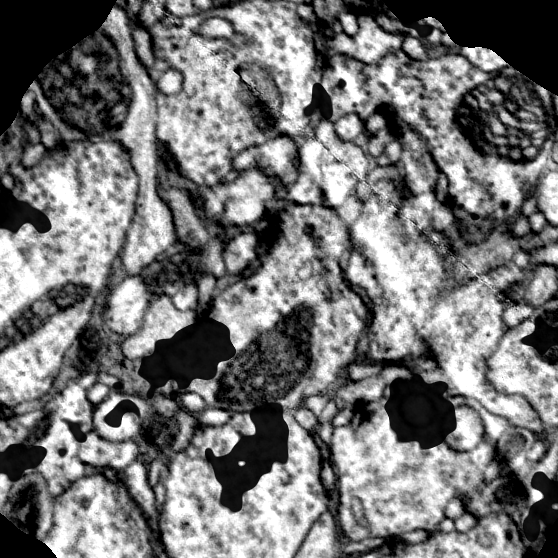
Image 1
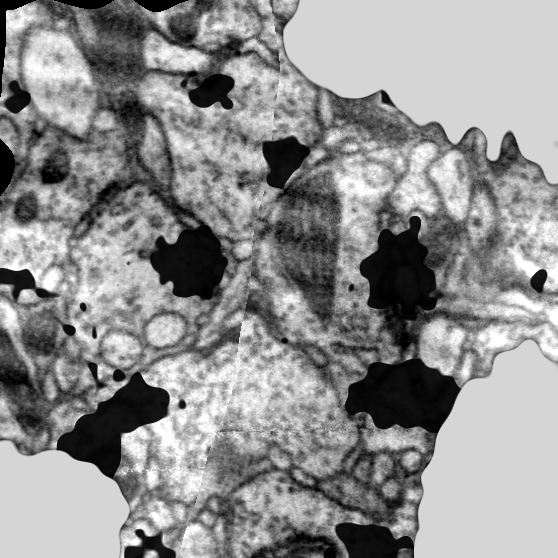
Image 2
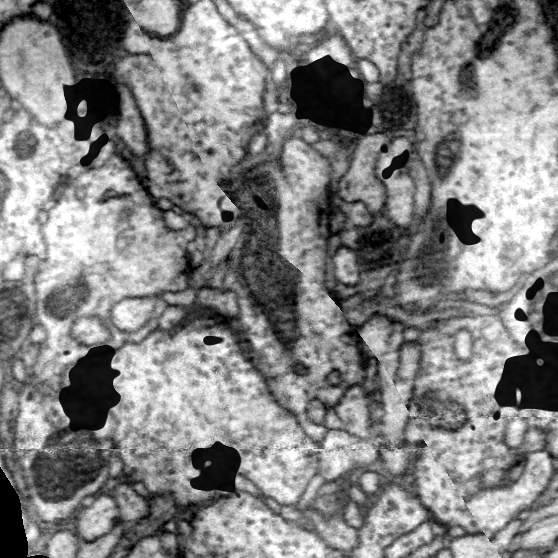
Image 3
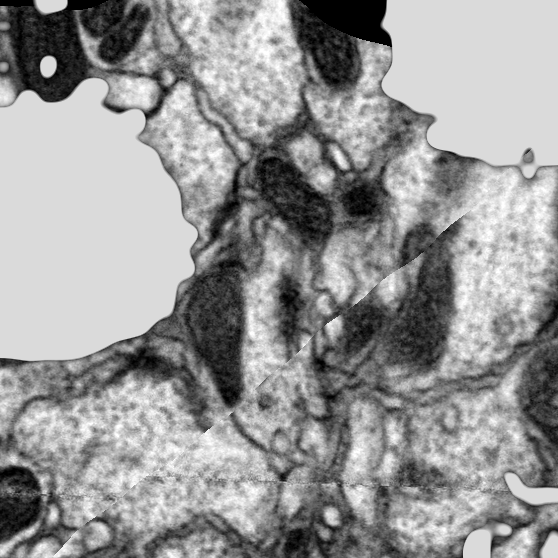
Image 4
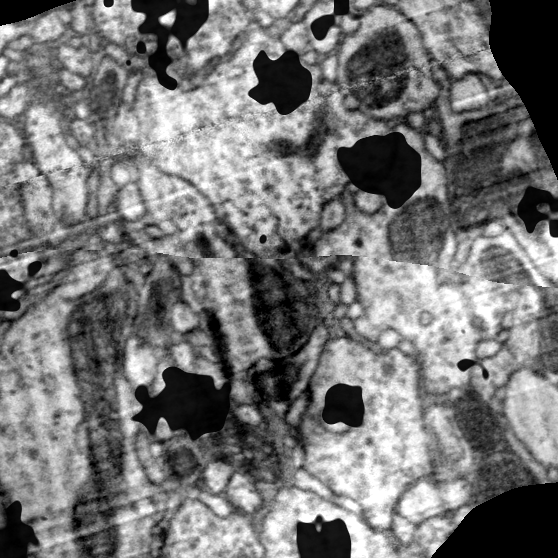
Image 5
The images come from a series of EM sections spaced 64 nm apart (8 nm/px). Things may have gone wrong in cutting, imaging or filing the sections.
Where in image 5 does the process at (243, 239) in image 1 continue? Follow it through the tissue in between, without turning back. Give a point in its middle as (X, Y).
(183, 319)

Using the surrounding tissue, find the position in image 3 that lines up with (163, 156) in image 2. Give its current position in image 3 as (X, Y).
(134, 136)

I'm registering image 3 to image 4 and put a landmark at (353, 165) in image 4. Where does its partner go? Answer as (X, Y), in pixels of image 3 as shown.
(380, 75)

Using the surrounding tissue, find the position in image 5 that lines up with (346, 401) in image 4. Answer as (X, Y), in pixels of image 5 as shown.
(104, 243)

